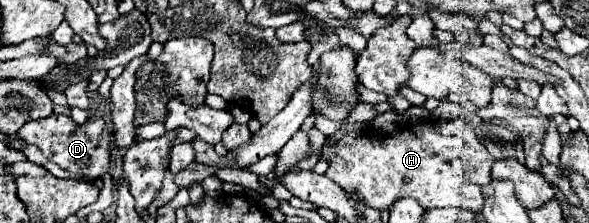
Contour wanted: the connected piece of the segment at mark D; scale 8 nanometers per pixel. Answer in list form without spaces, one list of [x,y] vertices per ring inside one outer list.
[[[56,115],[40,120],[30,120],[18,129],[18,137],[36,145],[48,161],[54,161],[62,169],[82,175],[86,179],[100,179],[110,171],[110,151],[114,145],[114,127],[106,119],[88,119],[84,125],[76,125],[68,115]]]

